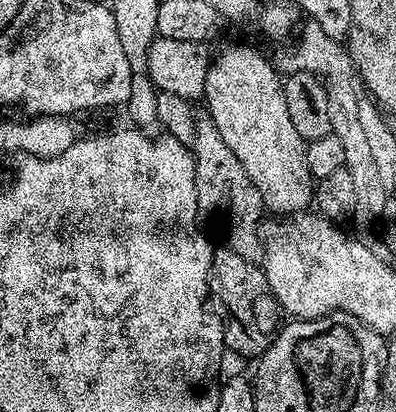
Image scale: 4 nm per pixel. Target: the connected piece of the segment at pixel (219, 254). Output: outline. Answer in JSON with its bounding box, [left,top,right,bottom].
[208,248,282,358]

